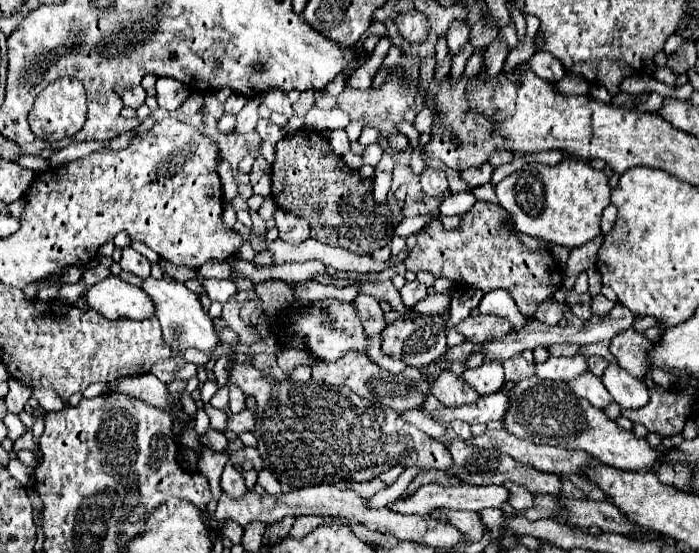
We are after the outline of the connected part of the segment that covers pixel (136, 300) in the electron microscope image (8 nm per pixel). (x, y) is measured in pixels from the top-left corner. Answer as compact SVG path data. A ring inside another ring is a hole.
M107 276L103 282L83 292L87 306L109 320L149 318L153 316L151 300L141 288L123 282L119 276Z

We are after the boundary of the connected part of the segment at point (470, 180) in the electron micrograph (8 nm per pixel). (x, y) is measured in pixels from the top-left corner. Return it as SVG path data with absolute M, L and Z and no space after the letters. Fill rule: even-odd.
M483 164L483 166L479 166L479 168L463 170L463 172L461 172L461 178L463 178L467 184L471 184L473 188L477 188L477 186L483 186L483 184L491 182L493 170L495 170L495 168L493 168L491 164Z

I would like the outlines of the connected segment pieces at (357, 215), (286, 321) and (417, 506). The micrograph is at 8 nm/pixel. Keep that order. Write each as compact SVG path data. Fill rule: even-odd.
M303 126L295 134L283 136L275 148L277 148L277 158L271 166L271 180L273 180L271 196L277 202L277 206L309 222L311 238L329 246L355 250L355 254L371 254L373 250L379 250L391 242L391 234L395 232L395 220L393 220L389 204L387 202L377 204L373 200L371 178L363 178L357 170L351 170L341 160L341 156L337 156L331 150L327 138L321 136L321 132Z
M333 298L317 300L311 310L301 314L299 310L289 310L279 322L277 322L277 338L281 344L293 350L307 350L313 358L323 360L323 362L337 362L339 358L345 356L345 352L355 350L359 354L365 354L373 364L379 368L399 374L407 368L407 362L403 358L393 358L381 350L381 334L375 336L365 336L365 328L361 324L361 318L355 312L353 302L339 302ZM325 312L325 314L323 314Z
M427 484L421 486L411 498L399 498L391 502L387 508L399 514L417 514L425 516L435 508L445 510L473 510L479 512L483 508L499 508L507 502L509 492L503 486L441 486Z

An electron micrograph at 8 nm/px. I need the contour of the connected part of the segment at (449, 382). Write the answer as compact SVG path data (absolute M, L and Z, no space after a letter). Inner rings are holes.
M443 370L437 380L433 382L431 394L443 404L443 406L461 406L461 404L471 404L479 398L475 390L471 390L465 382L457 386L457 382L463 382L463 378L455 378L451 370Z

